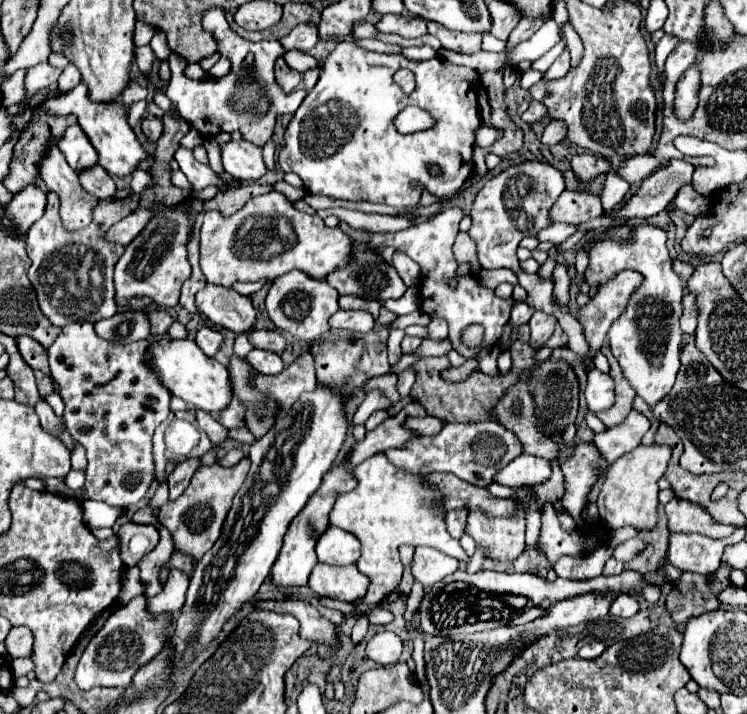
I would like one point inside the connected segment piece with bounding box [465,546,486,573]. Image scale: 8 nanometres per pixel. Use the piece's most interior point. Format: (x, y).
(478, 558)

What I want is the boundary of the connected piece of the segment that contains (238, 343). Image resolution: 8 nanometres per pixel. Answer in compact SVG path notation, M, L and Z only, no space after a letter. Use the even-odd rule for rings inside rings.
M247 333L237 335L237 339L235 339L235 355L239 355L239 357L245 359L245 355L247 355L251 349L253 349L253 345L247 341Z

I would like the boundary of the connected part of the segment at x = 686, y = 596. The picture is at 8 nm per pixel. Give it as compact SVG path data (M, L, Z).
M721 565L713 575L681 573L681 579L673 583L671 593L667 595L667 611L671 613L677 631L683 631L689 617L697 617L707 611L715 611L721 601L719 593L731 587L731 565Z

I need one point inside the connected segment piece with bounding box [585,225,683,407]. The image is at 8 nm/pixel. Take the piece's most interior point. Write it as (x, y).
(645, 340)

